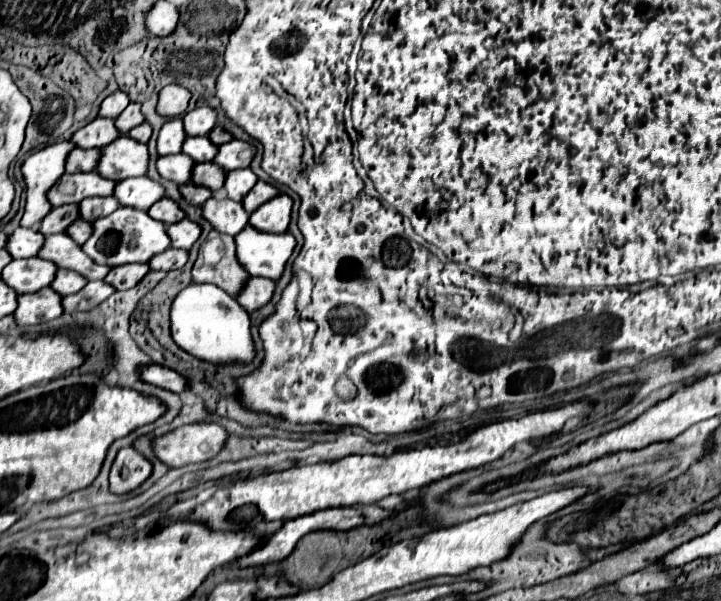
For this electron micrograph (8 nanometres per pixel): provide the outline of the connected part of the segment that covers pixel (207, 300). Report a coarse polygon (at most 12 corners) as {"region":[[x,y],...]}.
{"region":[[215,284],[171,306],[173,340],[207,362],[251,362],[249,314]]}

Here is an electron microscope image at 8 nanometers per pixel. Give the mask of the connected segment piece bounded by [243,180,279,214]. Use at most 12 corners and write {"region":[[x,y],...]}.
{"region":[[259,180],[243,198],[253,214],[261,204],[277,196],[275,186]]}

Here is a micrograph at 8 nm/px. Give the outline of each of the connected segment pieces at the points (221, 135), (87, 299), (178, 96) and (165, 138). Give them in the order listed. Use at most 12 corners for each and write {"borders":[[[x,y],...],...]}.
{"borders":[[[215,126],[209,132],[213,144],[225,144],[233,140],[229,132]],[[87,282],[77,294],[63,298],[65,312],[93,310],[113,294],[113,286]],[[179,84],[159,92],[157,114],[175,118],[185,114],[191,94]],[[181,118],[159,130],[159,156],[181,152],[187,134]]]}

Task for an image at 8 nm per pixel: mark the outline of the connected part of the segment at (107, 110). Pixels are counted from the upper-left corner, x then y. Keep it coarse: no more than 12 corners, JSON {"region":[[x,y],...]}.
{"region":[[117,90],[101,102],[99,116],[117,118],[129,100]]}

